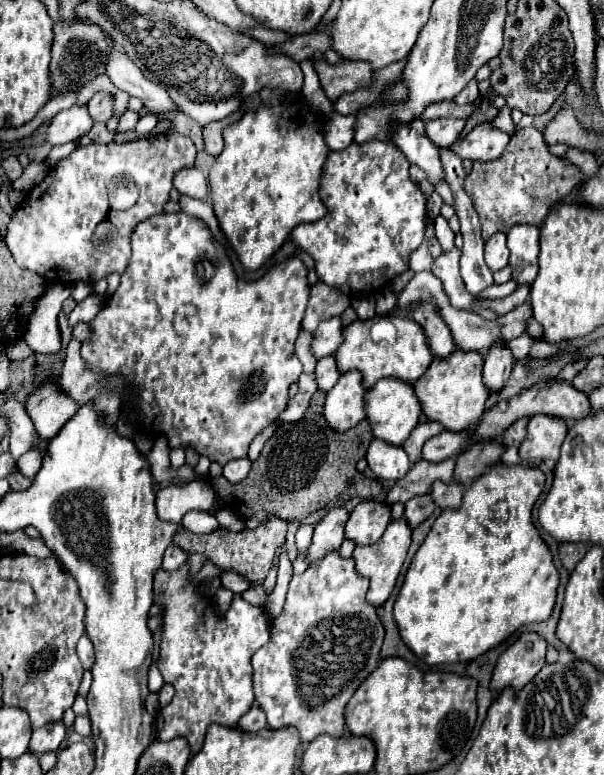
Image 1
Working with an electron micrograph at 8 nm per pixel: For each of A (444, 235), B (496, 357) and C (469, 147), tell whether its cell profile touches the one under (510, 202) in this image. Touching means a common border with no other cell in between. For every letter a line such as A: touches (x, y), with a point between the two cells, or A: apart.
A: apart
B: apart
C: touches (494, 158)

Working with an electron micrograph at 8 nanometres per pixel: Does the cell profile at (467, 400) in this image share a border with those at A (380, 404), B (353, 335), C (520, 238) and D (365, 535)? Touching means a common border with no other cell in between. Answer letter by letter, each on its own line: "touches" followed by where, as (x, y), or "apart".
A: touches (417, 398)
B: touches (424, 372)
C: apart
D: apart

